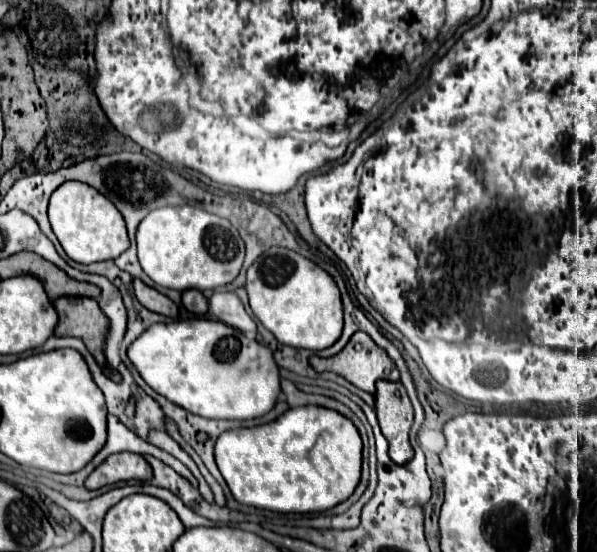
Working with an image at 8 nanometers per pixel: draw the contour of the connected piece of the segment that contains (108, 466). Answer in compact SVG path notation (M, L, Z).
M121 452L111 454L103 464L99 464L85 480L85 486L89 490L97 490L101 486L123 480L149 480L149 478L151 478L151 466L145 462L143 456L133 452Z

